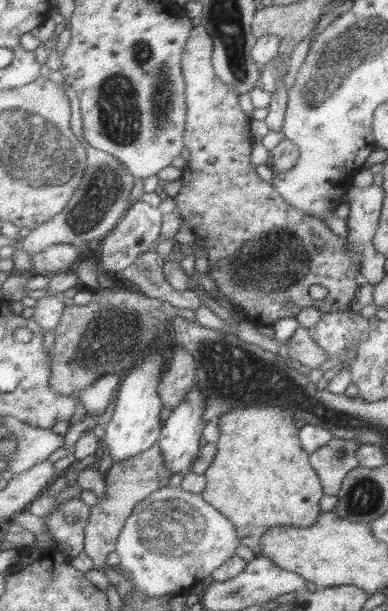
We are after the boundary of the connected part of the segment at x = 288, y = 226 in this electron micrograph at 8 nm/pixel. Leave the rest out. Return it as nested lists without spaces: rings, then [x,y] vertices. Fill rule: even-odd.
[[[203,24],[195,27],[183,57],[188,104],[185,140],[190,159],[183,168],[183,188],[175,197],[177,212],[181,212],[198,238],[204,237],[211,269],[209,275],[219,292],[239,307],[246,319],[257,325],[273,325],[281,318],[293,318],[308,306],[323,313],[348,310],[359,289],[355,282],[359,269],[345,253],[346,239],[334,234],[322,219],[291,206],[273,182],[259,178],[256,166],[251,163],[254,147],[254,134],[249,130],[251,119],[241,110],[239,94],[215,73],[214,50],[214,38],[206,27]],[[311,284],[323,286],[327,296],[323,300],[311,300]],[[285,300],[291,302],[291,307],[285,309]]]

